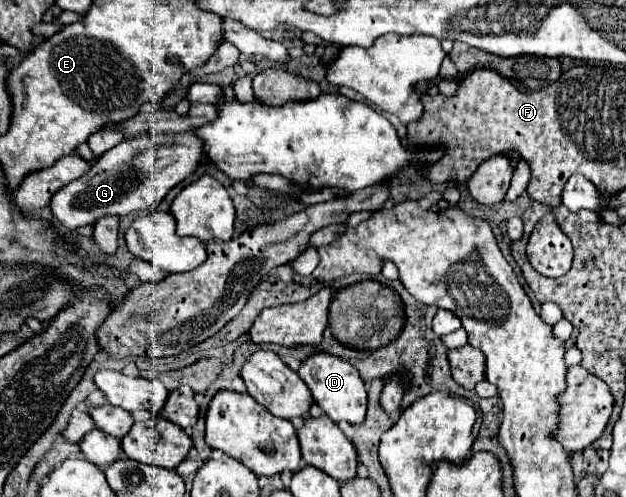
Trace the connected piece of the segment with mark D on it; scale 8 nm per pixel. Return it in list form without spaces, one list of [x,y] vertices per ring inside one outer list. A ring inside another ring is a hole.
[[[316,352],[300,364],[298,376],[310,388],[310,392],[314,396],[314,402],[334,422],[346,420],[350,424],[358,424],[358,422],[364,420],[364,416],[366,416],[366,386],[360,378],[358,370],[350,362],[346,362],[346,360],[342,360],[334,354],[328,354],[328,352]]]

